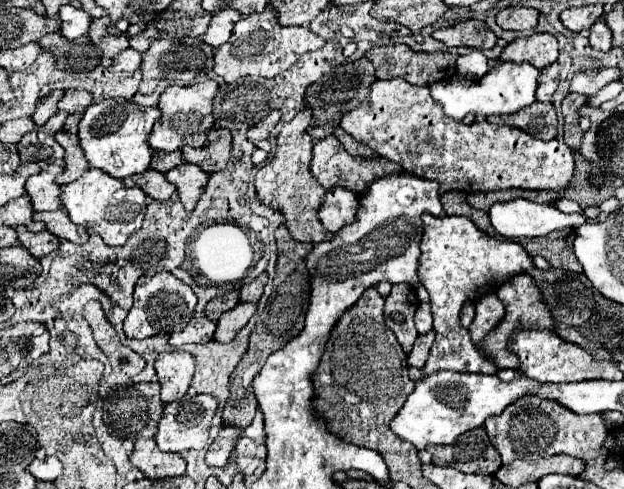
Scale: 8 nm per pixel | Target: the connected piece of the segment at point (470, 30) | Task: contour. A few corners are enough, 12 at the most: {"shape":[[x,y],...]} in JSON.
{"shape":[[482,20],[436,30],[446,46],[490,50],[496,34]]}

